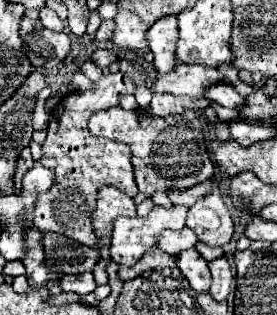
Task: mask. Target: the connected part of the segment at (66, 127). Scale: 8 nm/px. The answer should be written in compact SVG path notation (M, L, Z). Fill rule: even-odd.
M104 74L92 90L69 94L50 114L48 136L42 144L44 156L40 162L56 172L56 182L48 192L42 192L34 204L34 226L38 230L58 232L90 248L98 248L90 220L98 190L104 184L110 184L132 198L138 194L130 164L130 148L126 144L94 136L88 130L88 118L94 112L120 104L126 94L134 94L134 82L126 74Z

